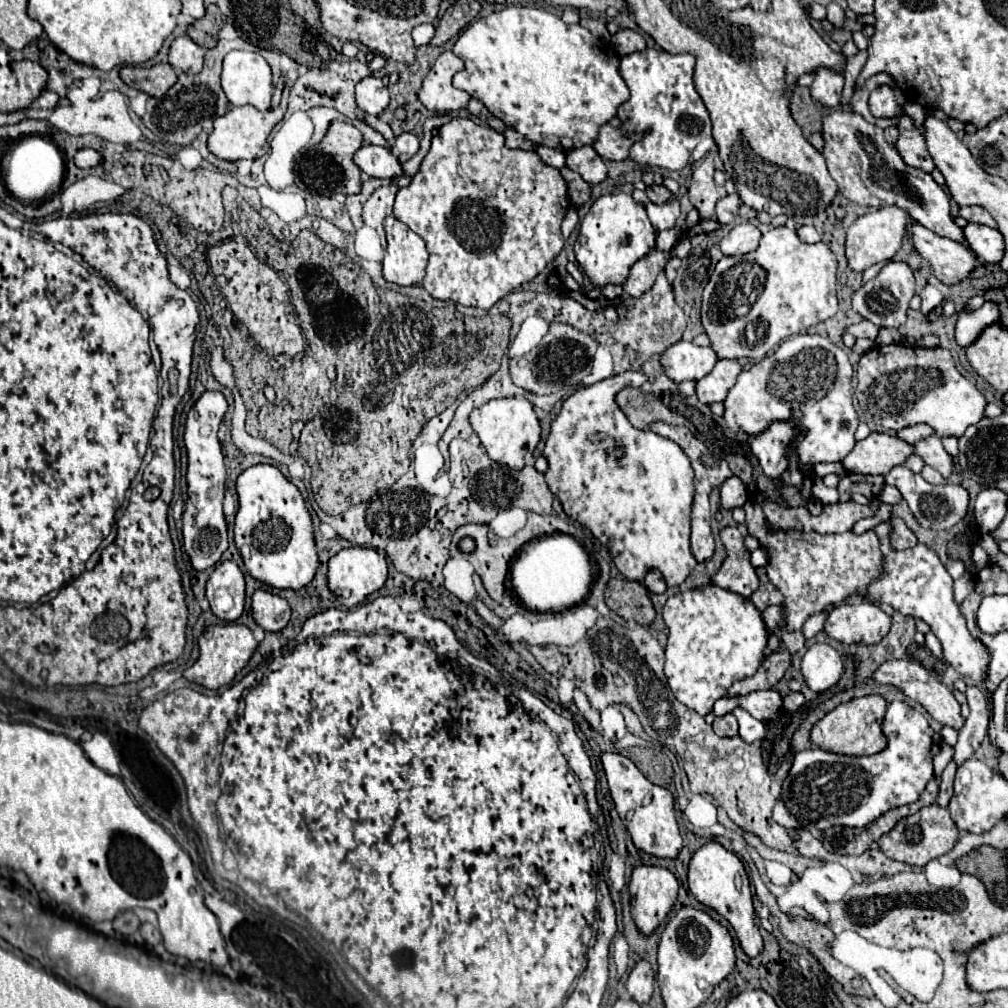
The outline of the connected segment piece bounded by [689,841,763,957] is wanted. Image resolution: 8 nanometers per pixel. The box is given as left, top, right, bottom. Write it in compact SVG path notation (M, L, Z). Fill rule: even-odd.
M711 841L703 845L699 851L695 851L691 863L689 863L689 891L695 895L699 903L703 903L709 909L715 909L721 917L729 921L729 925L735 929L739 945L745 955L757 957L763 949L763 939L759 933L759 927L755 923L755 909L753 909L753 897L749 879L745 873L745 867L741 859L727 851L723 845Z

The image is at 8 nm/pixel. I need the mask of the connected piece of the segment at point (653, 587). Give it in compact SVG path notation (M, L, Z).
M649 571L647 575L645 575L645 587L651 591L651 593L665 593L665 589L667 589L667 585L665 585L665 581L663 581L663 575L659 573L659 571Z

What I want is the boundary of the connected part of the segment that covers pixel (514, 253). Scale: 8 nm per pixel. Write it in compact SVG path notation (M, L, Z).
M455 117L437 129L413 181L399 189L393 215L427 243L429 263L423 287L433 299L491 309L511 289L529 283L563 249L561 221L569 209L567 185L559 169L541 163L535 151L509 149L503 133Z

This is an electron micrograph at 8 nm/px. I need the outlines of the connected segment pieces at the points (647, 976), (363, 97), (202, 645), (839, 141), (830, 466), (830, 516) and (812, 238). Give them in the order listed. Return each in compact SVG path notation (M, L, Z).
M639 961L635 965L635 969L629 973L627 991L633 1001L643 1005L643 1003L649 1003L649 999L653 995L653 983L655 983L655 973L653 973L651 965L647 961Z
M373 75L365 77L357 83L355 103L363 113L381 115L383 109L389 105L389 91L381 79L377 79Z
M239 623L211 625L201 633L201 637L199 637L199 657L189 669L183 671L183 677L187 681L193 681L193 683L203 685L207 689L219 689L219 687L229 685L233 681L233 677L251 659L255 649L257 649L257 641L253 639L253 633L245 625L239 625Z
M837 109L825 115L823 137L825 137L823 157L827 159L827 169L831 177L835 175L833 179L839 187L839 193L845 195L849 201L865 207L879 207L881 201L879 193L891 193L891 205L905 209L913 221L921 223L923 227L931 229L941 237L949 237L957 243L965 243L963 229L955 225L949 213L949 195L935 183L935 179L929 173L909 167L897 153L895 145L889 145L885 141L881 127L867 123L861 115L853 111Z
M819 463L819 465L815 465L813 469L815 469L815 473L817 473L819 477L825 477L825 475L829 475L829 473L837 473L837 475L843 473L843 465L841 465L841 463Z
M835 503L825 505L819 515L809 517L809 529L817 533L845 533L853 529L853 525L863 519L875 515L875 509L869 505L857 505L857 503Z
M799 227L799 229L797 229L797 235L799 235L799 239L801 239L803 243L817 243L817 241L821 241L819 233L817 233L813 227Z

